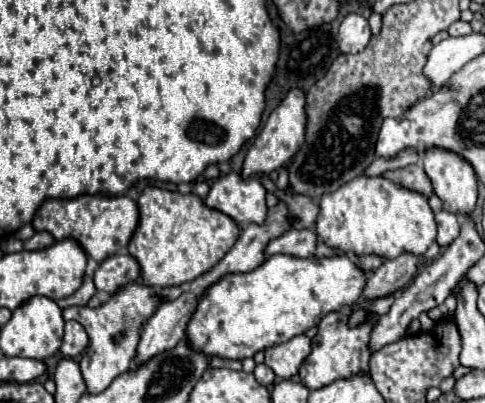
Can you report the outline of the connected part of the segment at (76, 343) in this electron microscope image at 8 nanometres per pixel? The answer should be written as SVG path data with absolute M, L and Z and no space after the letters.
M66 321L64 339L62 339L60 351L62 351L66 357L76 357L76 355L84 353L86 345L88 345L88 335L86 335L86 331L82 329L82 325L80 325L78 321Z

